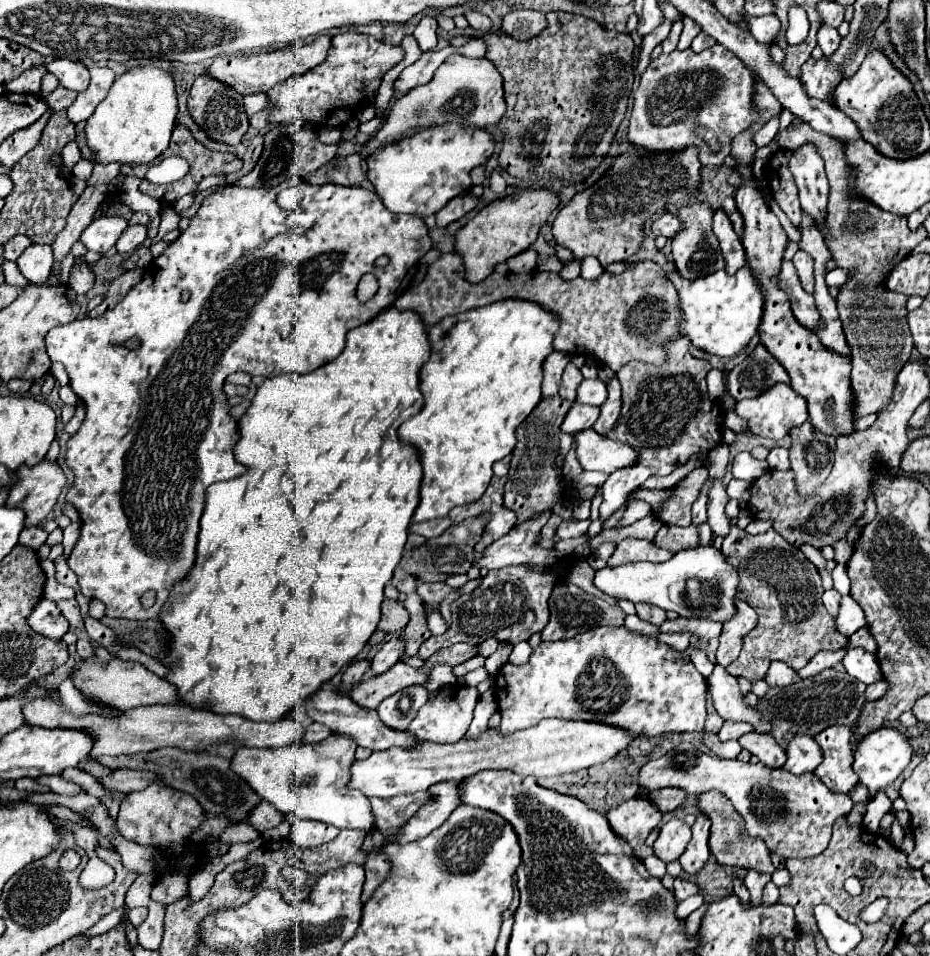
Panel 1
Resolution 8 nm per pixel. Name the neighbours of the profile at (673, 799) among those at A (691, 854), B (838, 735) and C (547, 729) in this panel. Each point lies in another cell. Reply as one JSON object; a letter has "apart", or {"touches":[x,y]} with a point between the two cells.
{"A":"apart","B":"apart","C":"apart"}

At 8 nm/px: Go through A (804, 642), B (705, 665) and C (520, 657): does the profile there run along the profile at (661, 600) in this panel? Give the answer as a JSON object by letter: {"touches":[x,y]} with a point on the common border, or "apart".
{"A":{"touches":[735,568]},"B":"apart","C":"apart"}

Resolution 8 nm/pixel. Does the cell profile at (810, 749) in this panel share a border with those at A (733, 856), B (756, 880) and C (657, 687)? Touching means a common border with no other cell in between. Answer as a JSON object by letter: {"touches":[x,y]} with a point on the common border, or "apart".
{"A":"apart","B":"apart","C":"apart"}

